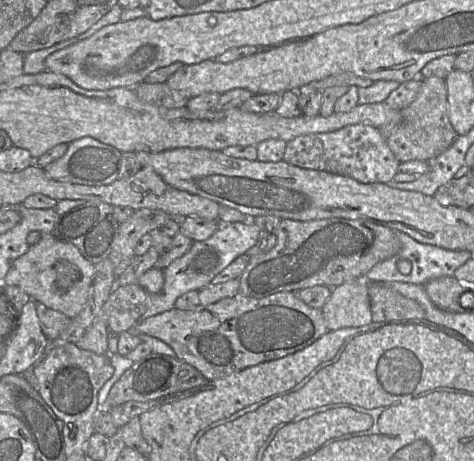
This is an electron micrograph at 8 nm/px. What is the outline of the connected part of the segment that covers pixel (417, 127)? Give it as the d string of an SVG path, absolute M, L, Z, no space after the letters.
M430 76L421 79L415 100L400 112L403 117L400 124L386 125L379 129L400 163L411 160L430 162L447 150L458 136L449 120L446 80L443 78Z

